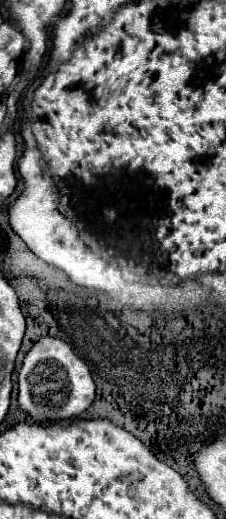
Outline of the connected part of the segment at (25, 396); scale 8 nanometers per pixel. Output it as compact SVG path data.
M41 337L25 355L19 371L19 407L31 417L45 421L71 419L81 415L95 399L95 383L89 367L79 359L73 347L59 337Z

